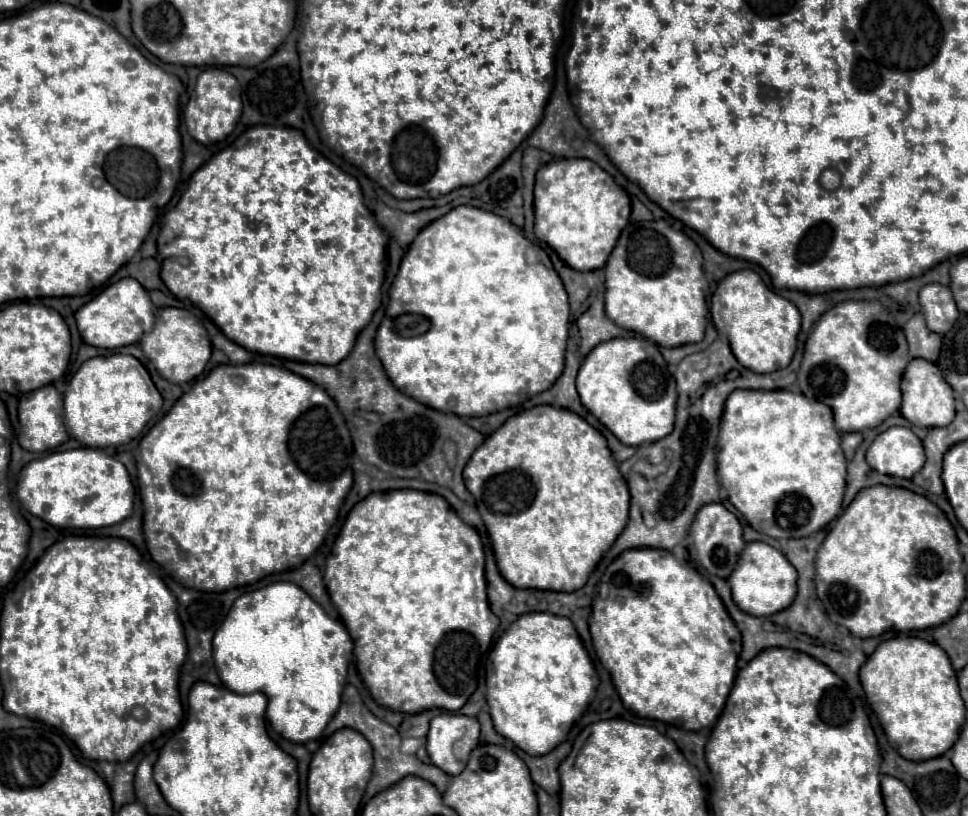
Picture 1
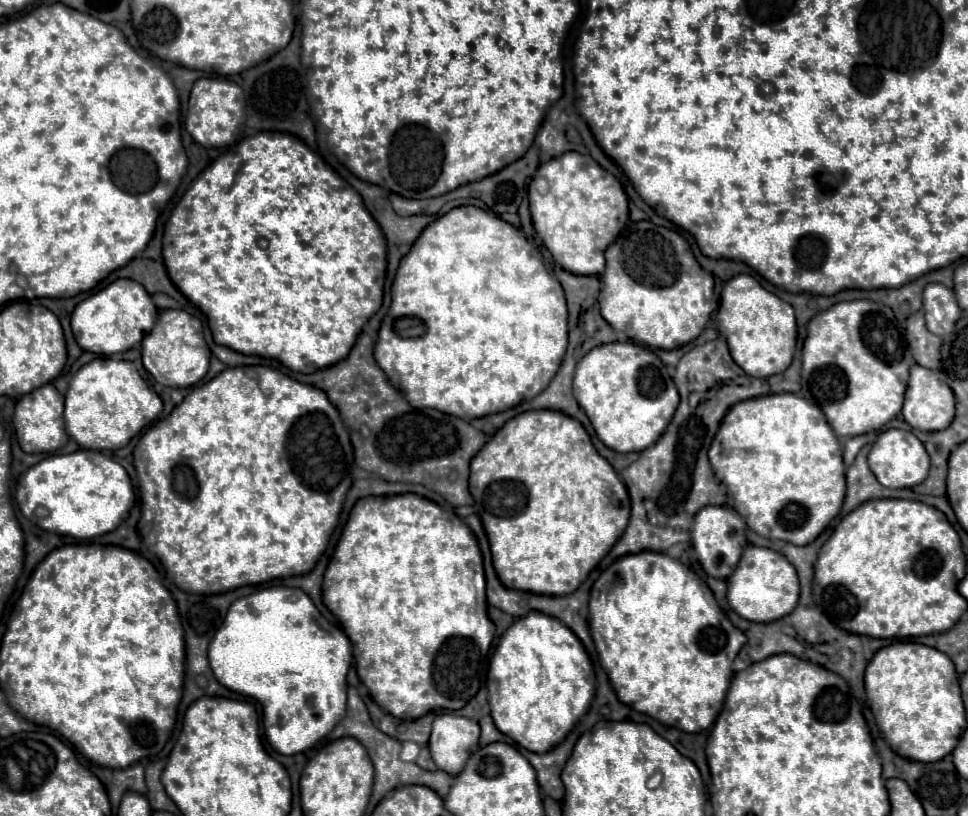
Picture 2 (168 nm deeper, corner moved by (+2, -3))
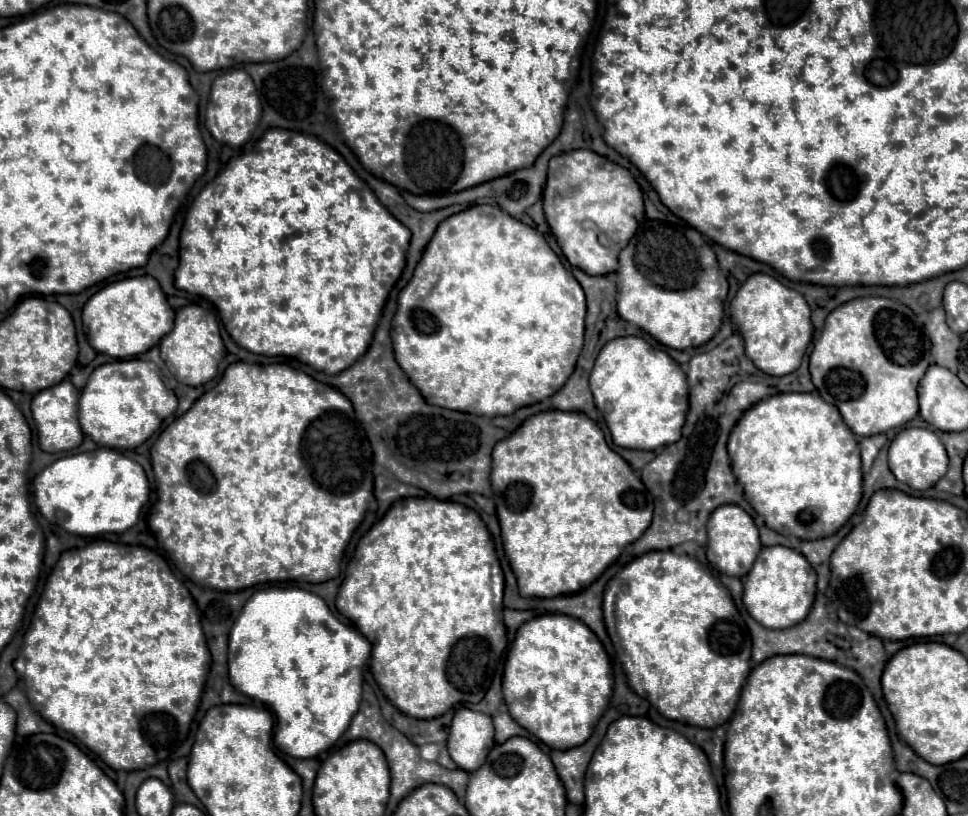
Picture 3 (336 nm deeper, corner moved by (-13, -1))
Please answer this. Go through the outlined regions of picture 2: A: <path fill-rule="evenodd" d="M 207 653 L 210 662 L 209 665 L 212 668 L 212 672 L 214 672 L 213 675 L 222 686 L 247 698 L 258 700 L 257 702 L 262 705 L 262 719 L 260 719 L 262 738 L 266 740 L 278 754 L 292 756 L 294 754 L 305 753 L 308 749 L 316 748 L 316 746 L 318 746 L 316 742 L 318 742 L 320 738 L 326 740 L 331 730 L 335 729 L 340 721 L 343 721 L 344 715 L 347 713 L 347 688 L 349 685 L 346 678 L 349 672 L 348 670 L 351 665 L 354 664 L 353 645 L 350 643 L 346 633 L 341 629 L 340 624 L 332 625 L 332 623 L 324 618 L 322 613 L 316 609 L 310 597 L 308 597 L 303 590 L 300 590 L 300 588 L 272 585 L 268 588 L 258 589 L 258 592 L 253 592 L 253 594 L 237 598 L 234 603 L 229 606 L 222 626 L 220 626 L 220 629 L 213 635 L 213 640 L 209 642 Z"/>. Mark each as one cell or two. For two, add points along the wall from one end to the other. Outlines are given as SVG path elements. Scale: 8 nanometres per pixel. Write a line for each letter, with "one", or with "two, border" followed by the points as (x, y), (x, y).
A: one

